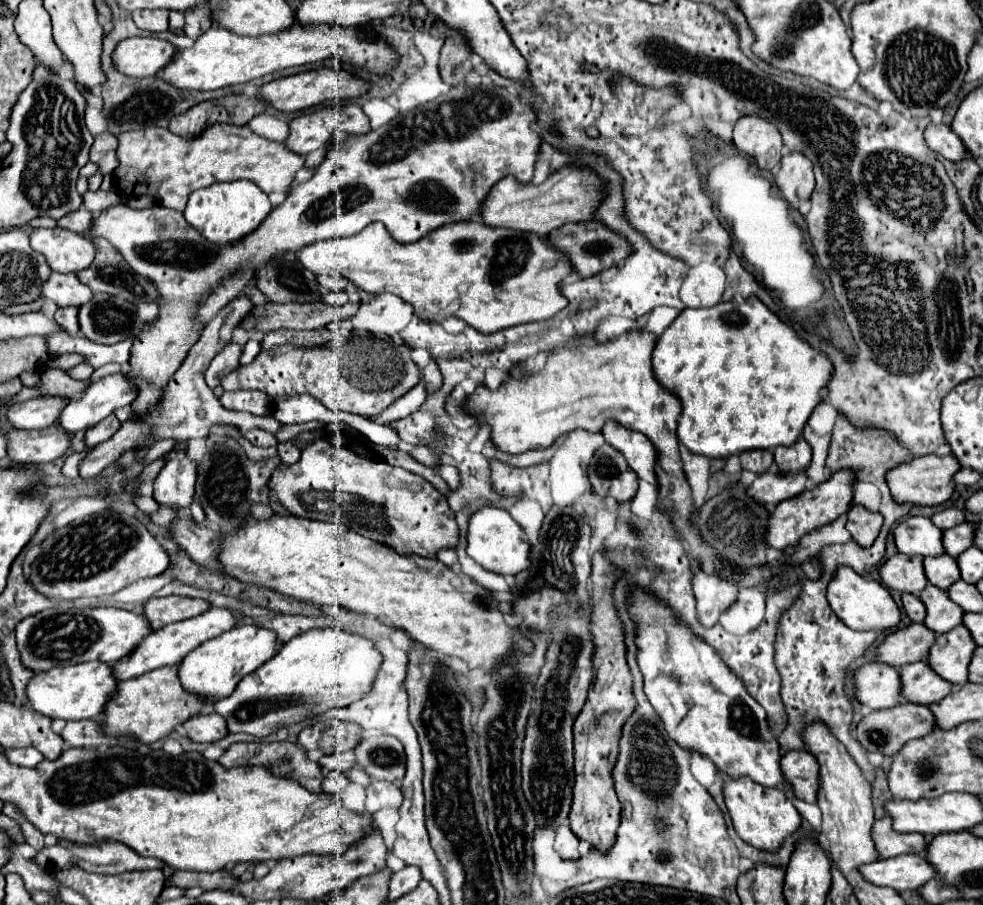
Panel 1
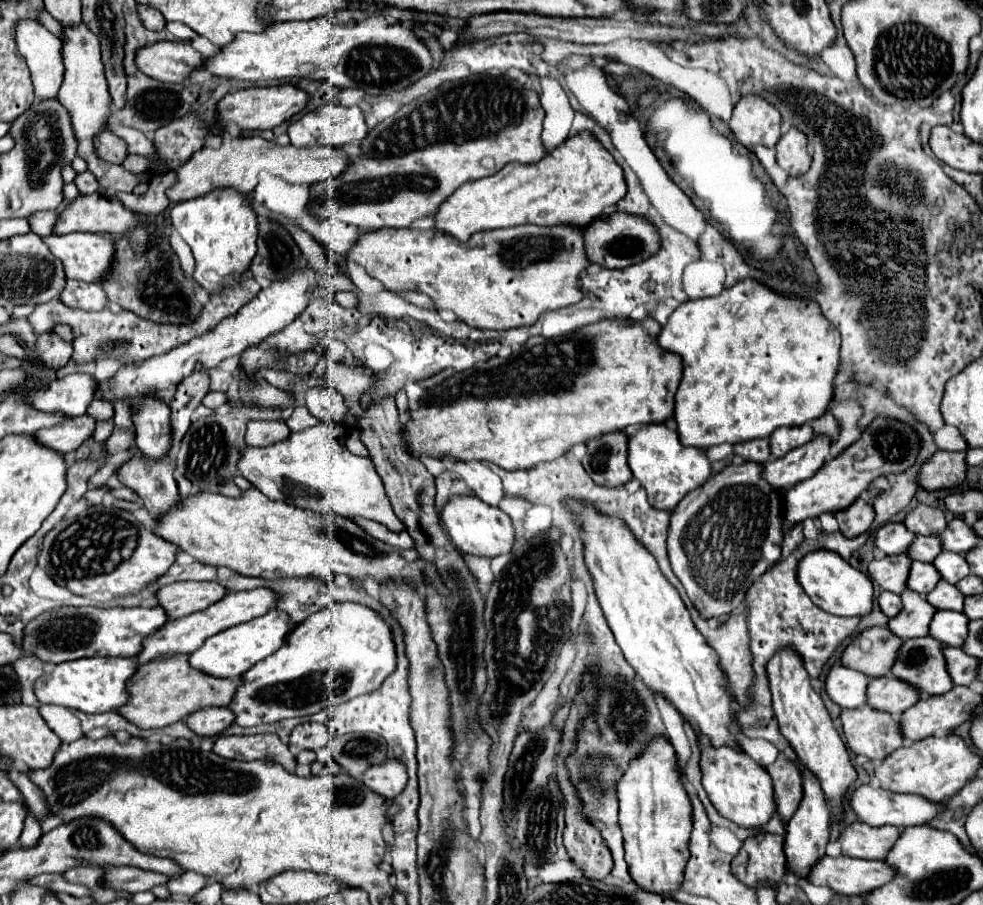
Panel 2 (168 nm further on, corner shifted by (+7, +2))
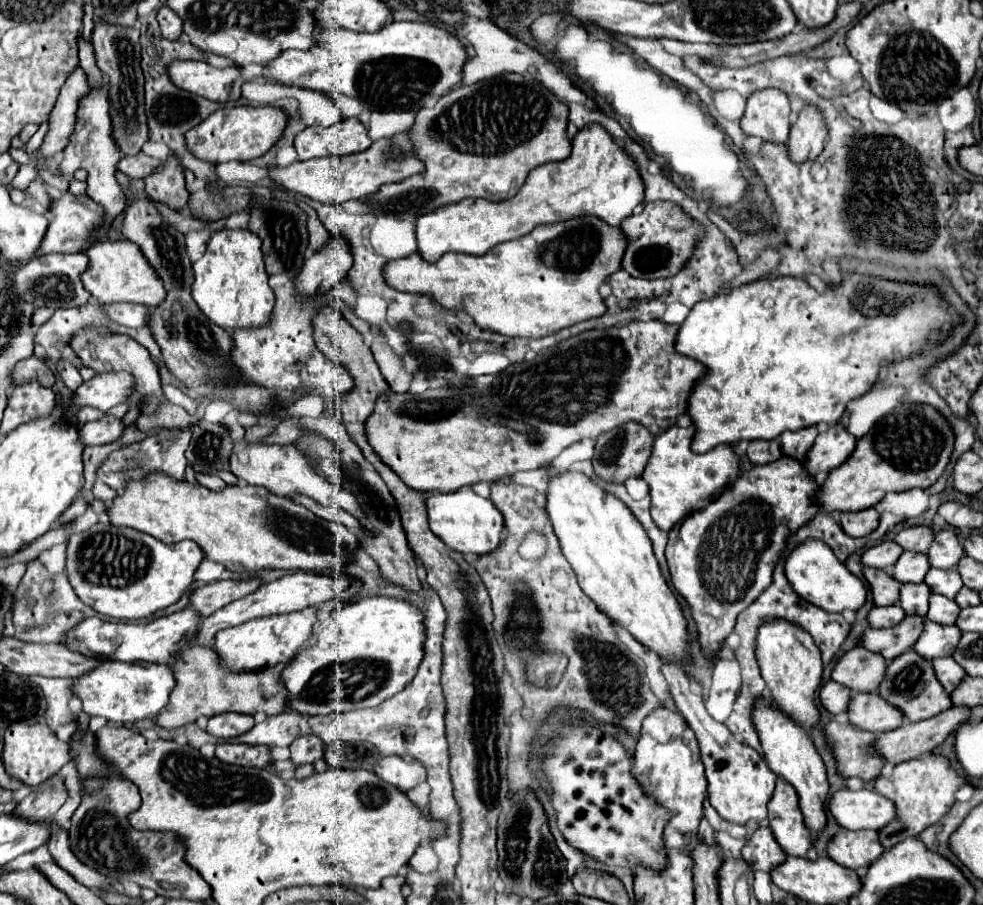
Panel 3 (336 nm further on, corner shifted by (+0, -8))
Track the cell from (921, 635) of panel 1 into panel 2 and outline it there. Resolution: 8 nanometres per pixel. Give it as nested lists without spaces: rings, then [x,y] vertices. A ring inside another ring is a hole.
[[[885,626],[869,628],[857,634],[841,654],[841,666],[867,674],[869,678],[889,676],[889,668],[897,658],[897,648],[903,640],[897,640]]]

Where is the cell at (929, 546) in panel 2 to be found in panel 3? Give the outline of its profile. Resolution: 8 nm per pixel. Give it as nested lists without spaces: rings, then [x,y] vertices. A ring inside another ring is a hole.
[[[904,552],[896,566],[892,568],[892,576],[906,584],[906,582],[924,582],[926,570],[930,568],[928,556],[926,554],[918,554],[918,552]]]

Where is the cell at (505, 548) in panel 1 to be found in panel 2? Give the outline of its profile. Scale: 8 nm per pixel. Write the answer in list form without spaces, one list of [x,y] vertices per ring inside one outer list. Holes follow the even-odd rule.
[[[475,494],[451,496],[441,508],[441,522],[453,544],[465,554],[495,558],[499,554],[509,554],[515,542],[515,532],[509,516],[503,510],[485,504]]]

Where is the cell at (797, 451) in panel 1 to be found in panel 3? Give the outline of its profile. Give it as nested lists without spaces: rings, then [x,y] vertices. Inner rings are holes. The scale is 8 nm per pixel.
[[[808,426],[796,432],[784,432],[780,436],[780,448],[782,454],[788,458],[796,458],[798,462],[802,462],[806,458],[806,452],[812,448],[814,440],[818,436],[816,426]]]

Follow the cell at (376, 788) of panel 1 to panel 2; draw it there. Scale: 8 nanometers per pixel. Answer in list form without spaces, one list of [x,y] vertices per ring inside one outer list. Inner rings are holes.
[[[387,758],[385,762],[375,764],[373,768],[367,768],[361,780],[373,792],[393,800],[407,784],[407,768],[401,760]]]

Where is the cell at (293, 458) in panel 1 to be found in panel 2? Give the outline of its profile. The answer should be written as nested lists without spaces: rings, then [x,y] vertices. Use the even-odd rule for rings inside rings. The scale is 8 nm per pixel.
[[[251,420],[247,422],[245,442],[251,446],[269,446],[273,442],[285,440],[289,436],[289,428],[283,420],[269,422],[269,420]]]

